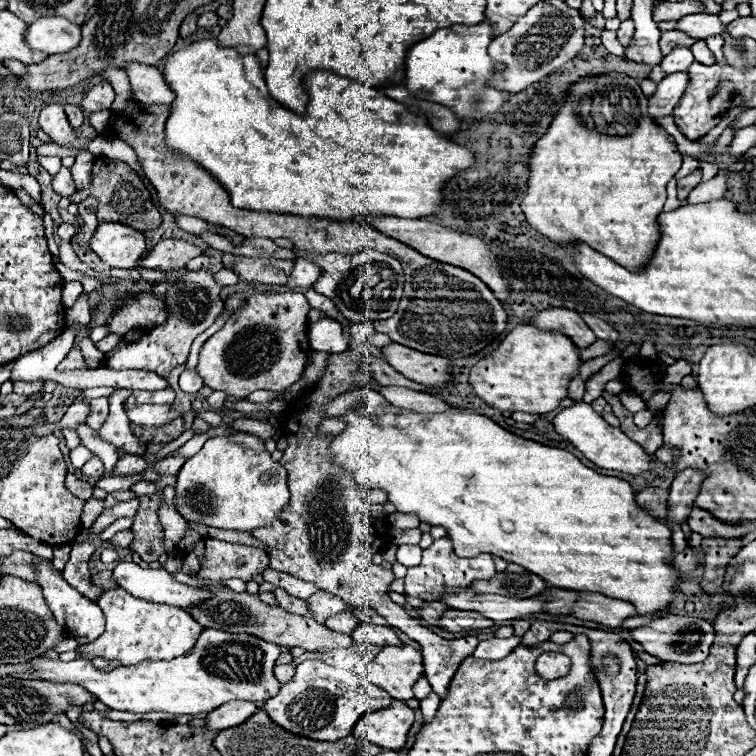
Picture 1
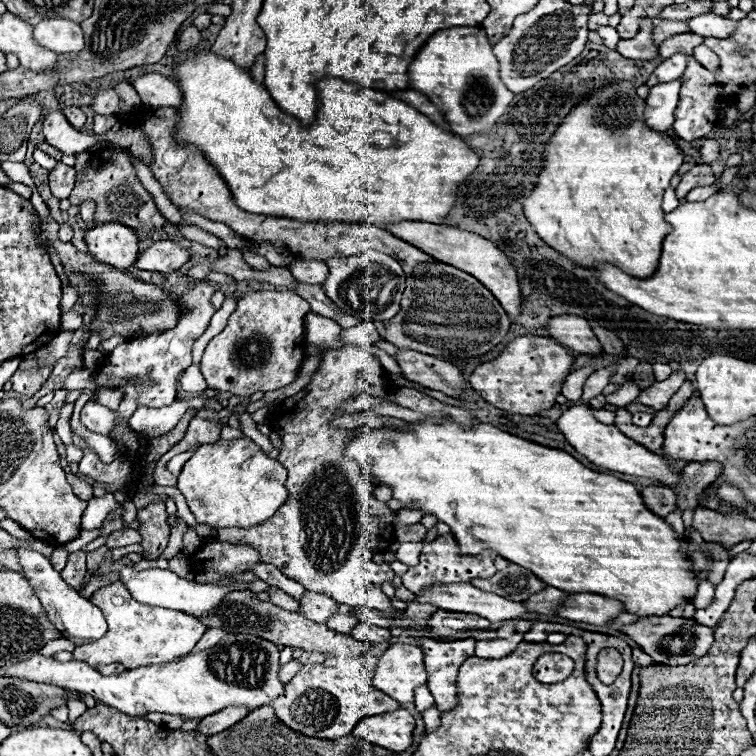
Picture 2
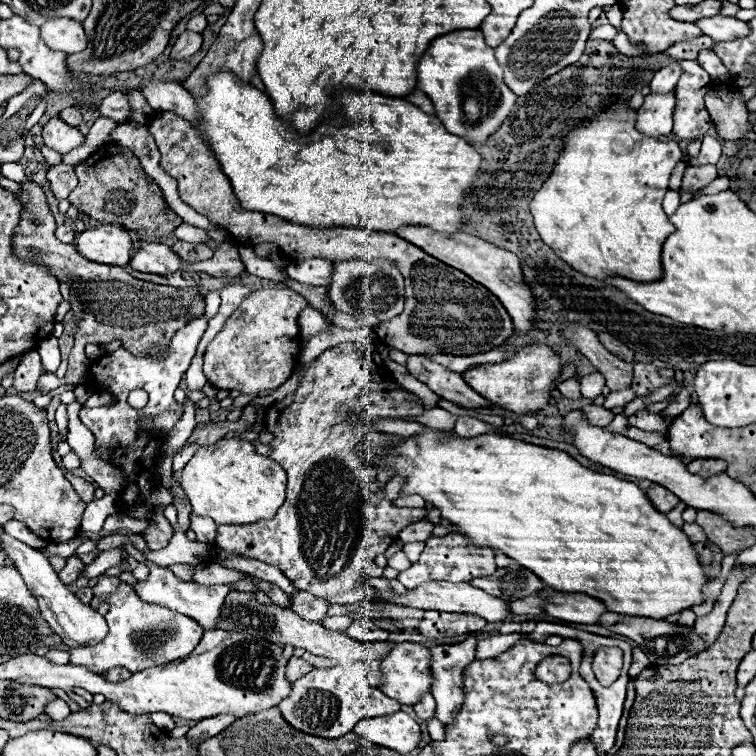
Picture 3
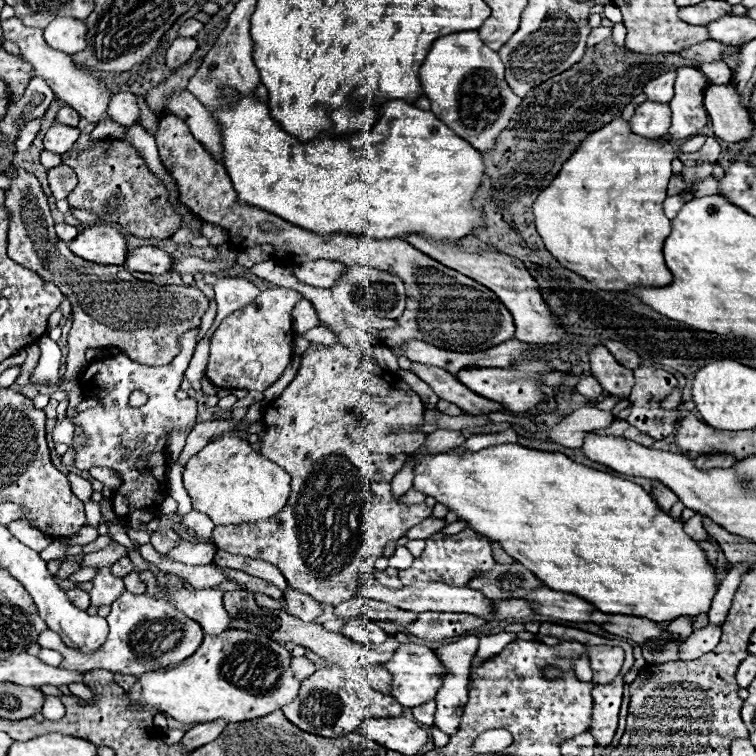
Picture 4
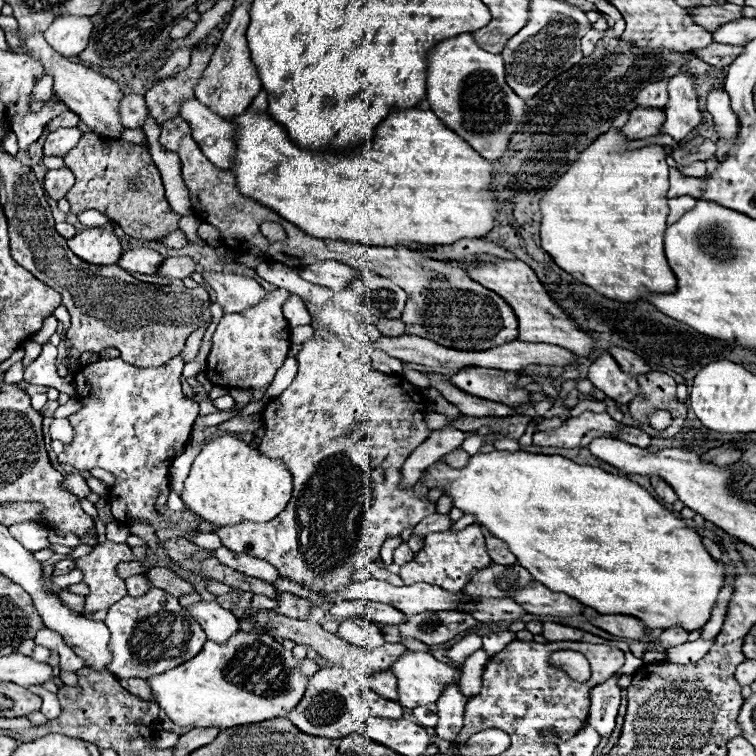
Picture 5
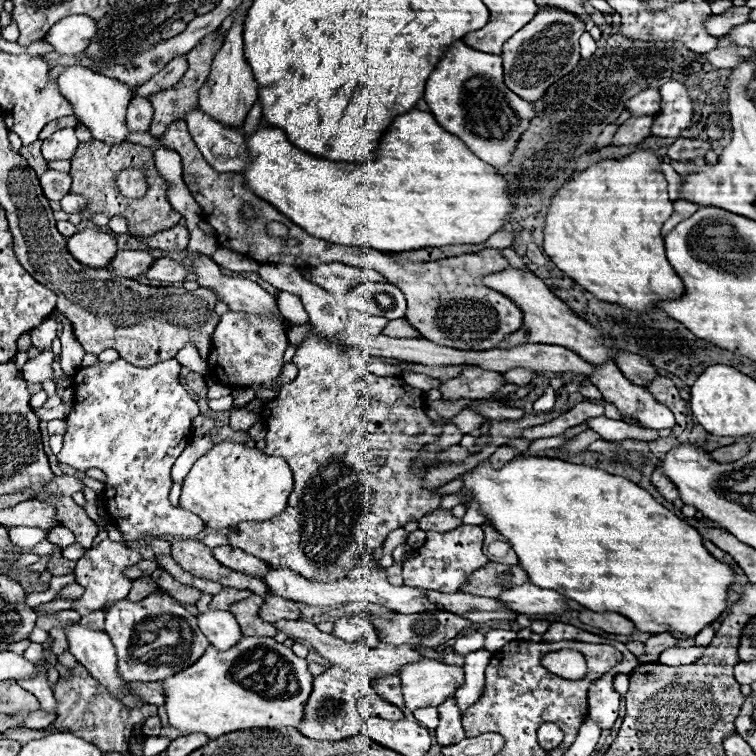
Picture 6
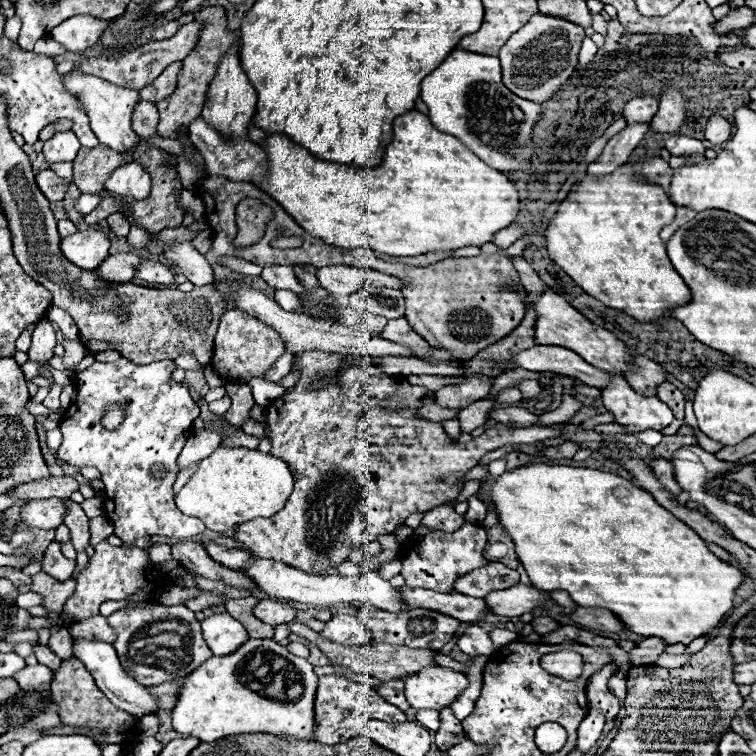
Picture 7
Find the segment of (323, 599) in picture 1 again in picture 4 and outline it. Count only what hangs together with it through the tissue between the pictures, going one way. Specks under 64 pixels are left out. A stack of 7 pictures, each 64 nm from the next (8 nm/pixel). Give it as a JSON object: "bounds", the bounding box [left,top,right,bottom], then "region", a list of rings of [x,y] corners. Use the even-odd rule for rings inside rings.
{"bounds":[284,590,324,622],"region":[[[288,590],[284,592],[284,610],[304,622],[314,622],[324,612],[324,604],[300,590]]]}

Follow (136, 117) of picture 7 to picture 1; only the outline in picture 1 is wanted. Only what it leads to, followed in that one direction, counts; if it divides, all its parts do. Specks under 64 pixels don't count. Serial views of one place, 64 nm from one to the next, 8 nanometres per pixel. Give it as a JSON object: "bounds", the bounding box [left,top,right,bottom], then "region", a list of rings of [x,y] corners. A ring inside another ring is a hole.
{"bounds":[82,82,114,112],"region":[[[100,82],[96,86],[92,86],[88,92],[84,92],[82,96],[82,110],[86,112],[98,112],[98,110],[110,110],[112,102],[114,102],[114,90],[110,84]]]}

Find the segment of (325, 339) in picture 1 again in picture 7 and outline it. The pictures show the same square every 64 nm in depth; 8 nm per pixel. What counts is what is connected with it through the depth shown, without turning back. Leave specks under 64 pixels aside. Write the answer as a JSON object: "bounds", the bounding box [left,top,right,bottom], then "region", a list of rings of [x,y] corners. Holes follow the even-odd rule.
{"bounds":[274,290,302,314],"region":[[[276,290],[276,296],[274,300],[286,310],[286,312],[296,312],[296,314],[302,314],[302,304],[300,304],[300,298],[292,292],[286,292],[286,290]]]}

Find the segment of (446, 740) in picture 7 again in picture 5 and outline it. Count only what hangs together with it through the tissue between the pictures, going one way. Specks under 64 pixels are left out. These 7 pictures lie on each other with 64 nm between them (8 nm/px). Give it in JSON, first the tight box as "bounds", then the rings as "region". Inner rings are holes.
{"bounds":[436,680,466,742],"region":[[[458,680],[440,694],[436,706],[438,706],[436,734],[448,742],[454,742],[462,730],[462,714],[466,706],[466,696],[460,692]]]}

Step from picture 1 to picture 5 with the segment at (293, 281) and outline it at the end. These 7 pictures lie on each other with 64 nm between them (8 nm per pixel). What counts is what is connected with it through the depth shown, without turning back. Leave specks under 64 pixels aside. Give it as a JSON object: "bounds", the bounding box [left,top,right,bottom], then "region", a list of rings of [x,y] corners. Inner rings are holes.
{"bounds":[300,262,356,290],"region":[[[316,262],[310,264],[306,268],[300,270],[300,276],[312,284],[330,288],[330,290],[344,290],[348,286],[348,282],[356,276],[356,270],[352,270],[350,266],[342,264],[342,262]]]}

